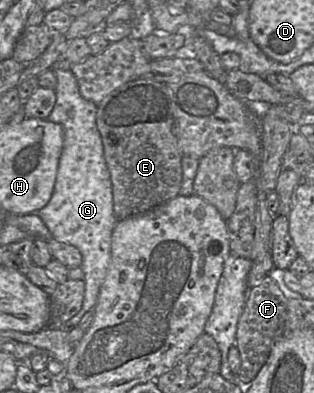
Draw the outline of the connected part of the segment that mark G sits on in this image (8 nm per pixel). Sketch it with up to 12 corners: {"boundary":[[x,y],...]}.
{"boundary":[[53,66],[48,120],[63,129],[49,202],[37,215],[82,255],[94,309],[117,219],[97,105]]}

